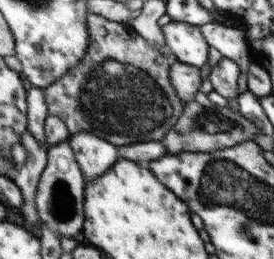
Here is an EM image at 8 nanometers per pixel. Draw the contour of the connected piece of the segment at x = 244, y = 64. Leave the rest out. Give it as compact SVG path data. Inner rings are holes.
M205 22L199 26L201 36L211 48L237 64L240 70L237 82L237 95L246 90L246 72L254 62L253 54L248 46L246 34L241 28L225 27L217 22Z

